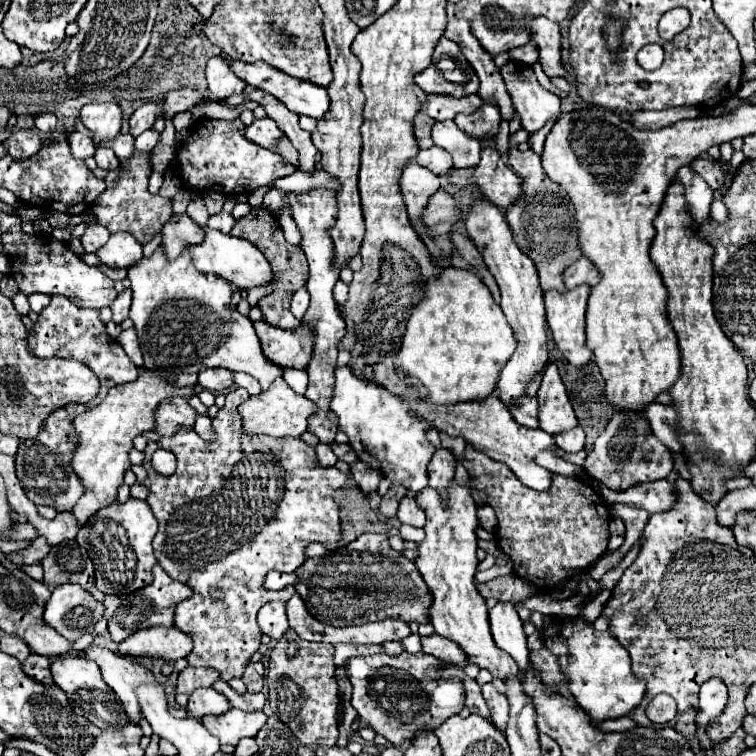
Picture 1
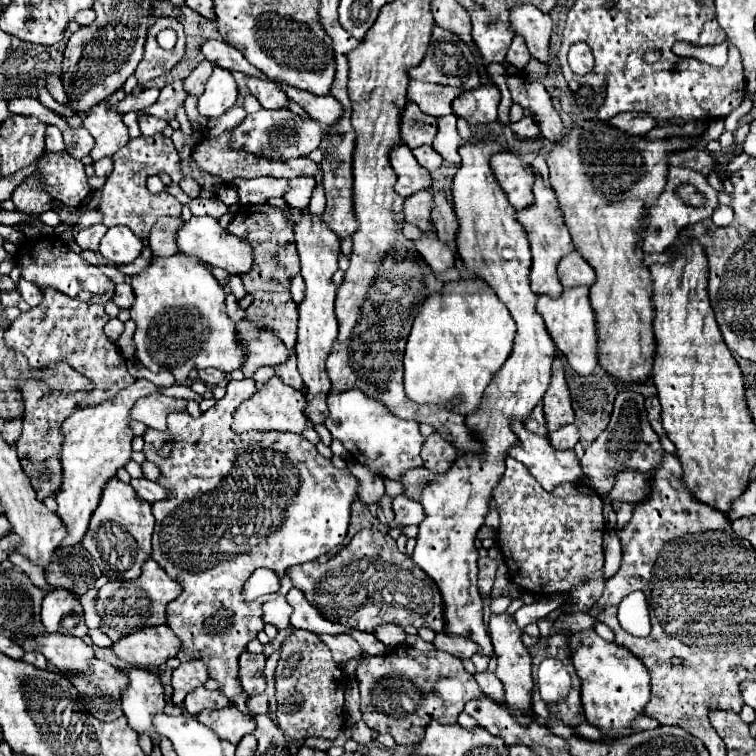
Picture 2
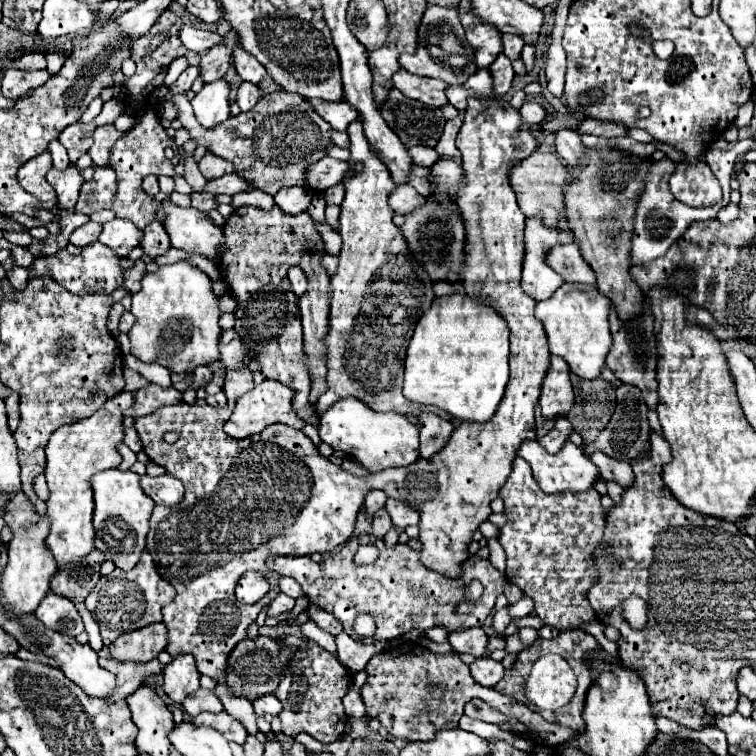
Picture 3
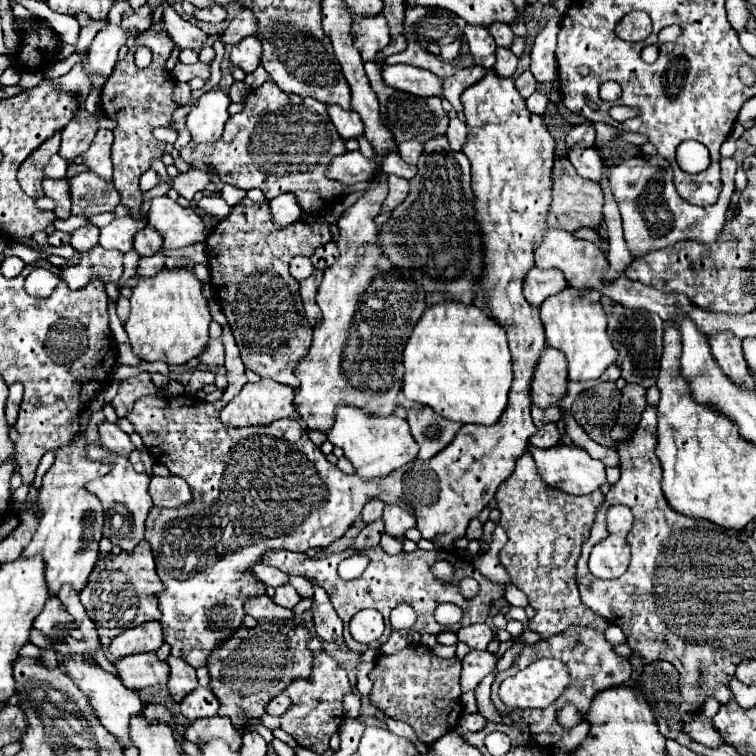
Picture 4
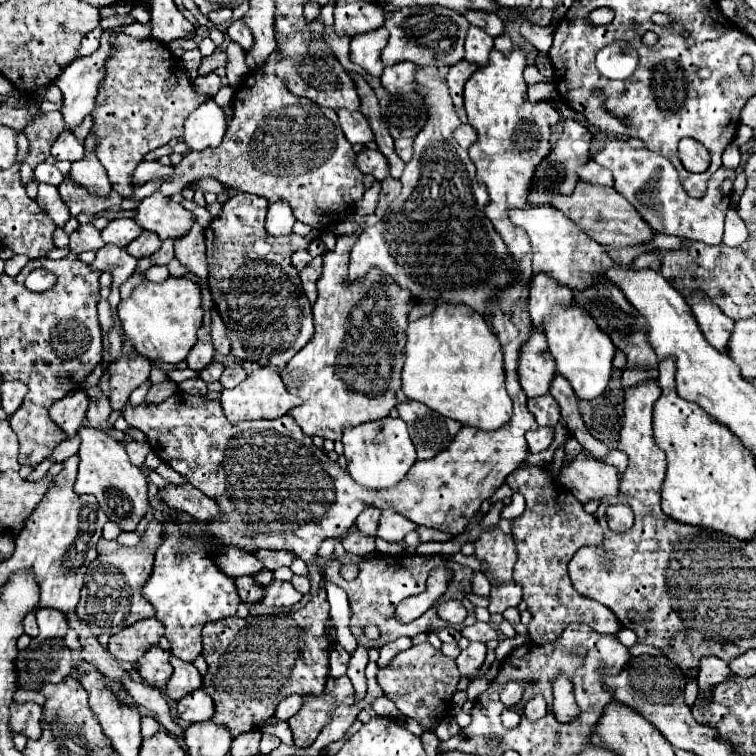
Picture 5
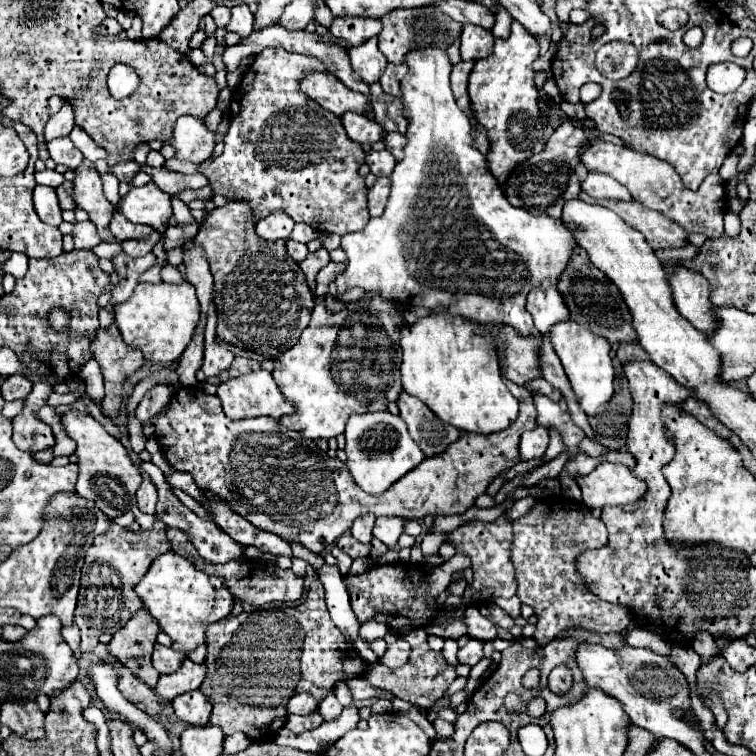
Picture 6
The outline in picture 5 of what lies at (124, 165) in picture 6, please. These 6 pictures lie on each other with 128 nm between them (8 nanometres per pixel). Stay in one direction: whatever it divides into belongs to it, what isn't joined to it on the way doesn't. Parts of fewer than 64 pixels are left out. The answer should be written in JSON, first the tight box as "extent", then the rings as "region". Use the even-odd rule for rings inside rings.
{"extent":[134,162,174,186],"region":[[[140,162],[134,172],[134,186],[142,186],[150,180],[170,180],[174,176],[172,166],[162,166],[160,162]]]}

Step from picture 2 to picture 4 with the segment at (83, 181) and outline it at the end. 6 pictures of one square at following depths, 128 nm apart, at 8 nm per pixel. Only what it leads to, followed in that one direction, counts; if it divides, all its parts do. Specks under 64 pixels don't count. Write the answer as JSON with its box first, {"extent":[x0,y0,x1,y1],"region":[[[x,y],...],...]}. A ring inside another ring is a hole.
{"extent":[42,178,70,218],"region":[[[46,178],[42,182],[42,186],[44,186],[46,196],[56,202],[54,214],[58,218],[70,218],[70,186],[68,186],[68,180],[66,178],[62,178],[62,180]]]}

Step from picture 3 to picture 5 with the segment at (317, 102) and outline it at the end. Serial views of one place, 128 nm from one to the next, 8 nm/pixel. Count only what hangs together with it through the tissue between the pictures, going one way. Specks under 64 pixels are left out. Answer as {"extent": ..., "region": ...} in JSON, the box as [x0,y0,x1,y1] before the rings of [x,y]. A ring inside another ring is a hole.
{"extent":[336,110,374,144],"region":[[[338,110],[336,114],[338,114],[340,126],[342,126],[342,132],[350,144],[366,144],[366,142],[374,140],[372,128],[368,126],[368,122],[364,120],[364,114],[360,110],[356,110],[356,112]]]}

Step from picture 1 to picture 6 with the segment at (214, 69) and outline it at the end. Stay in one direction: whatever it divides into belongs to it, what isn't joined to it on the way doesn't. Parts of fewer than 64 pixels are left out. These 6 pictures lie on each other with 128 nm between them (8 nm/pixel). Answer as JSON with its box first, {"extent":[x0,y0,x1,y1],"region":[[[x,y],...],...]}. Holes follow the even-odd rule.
{"extent":[174,116,216,164],"region":[[[182,116],[176,122],[174,128],[174,148],[176,148],[176,158],[184,162],[194,162],[200,164],[206,158],[212,156],[216,138],[214,130],[210,130],[202,118],[194,116]]]}

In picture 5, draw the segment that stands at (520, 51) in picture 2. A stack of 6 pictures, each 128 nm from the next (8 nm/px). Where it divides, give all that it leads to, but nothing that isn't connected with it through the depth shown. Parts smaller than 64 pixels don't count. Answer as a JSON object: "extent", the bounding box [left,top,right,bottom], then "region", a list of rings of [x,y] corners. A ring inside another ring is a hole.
{"extent":[464,10,504,38],"region":[[[472,10],[472,12],[466,12],[464,16],[472,26],[484,28],[492,38],[498,38],[498,36],[504,34],[504,22],[494,12],[476,12],[476,10]]]}

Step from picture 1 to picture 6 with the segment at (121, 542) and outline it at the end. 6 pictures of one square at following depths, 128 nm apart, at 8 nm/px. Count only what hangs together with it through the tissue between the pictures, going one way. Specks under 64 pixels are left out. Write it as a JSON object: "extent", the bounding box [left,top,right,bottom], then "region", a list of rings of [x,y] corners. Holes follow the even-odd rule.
{"extent":[62,410,142,518],"region":[[[76,410],[64,414],[62,424],[66,428],[66,434],[78,444],[76,456],[80,474],[76,482],[76,494],[94,500],[96,506],[110,518],[130,512],[136,506],[136,490],[142,484],[142,474],[140,468],[136,468],[134,462],[130,460],[124,444],[114,436],[110,436],[104,430],[104,426],[96,422],[92,416],[86,416]]]}

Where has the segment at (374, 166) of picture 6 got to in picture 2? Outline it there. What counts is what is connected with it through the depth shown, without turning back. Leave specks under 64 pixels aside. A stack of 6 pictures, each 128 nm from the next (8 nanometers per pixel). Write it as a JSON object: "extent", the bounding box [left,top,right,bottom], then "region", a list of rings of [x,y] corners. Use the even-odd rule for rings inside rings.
{"extent":[192,132,320,184],"region":[[[224,132],[216,138],[202,138],[194,152],[192,152],[192,158],[194,162],[198,164],[198,168],[202,172],[208,172],[212,176],[218,176],[224,184],[232,184],[236,178],[244,178],[244,180],[250,180],[250,178],[260,178],[260,176],[274,176],[274,178],[296,178],[296,176],[302,176],[304,172],[308,172],[308,176],[316,176],[320,172],[320,166],[314,164],[312,160],[308,158],[296,158],[296,160],[270,160],[270,158],[262,158],[262,156],[254,156],[250,152],[244,152],[244,150],[234,150],[230,148],[230,132]]]}

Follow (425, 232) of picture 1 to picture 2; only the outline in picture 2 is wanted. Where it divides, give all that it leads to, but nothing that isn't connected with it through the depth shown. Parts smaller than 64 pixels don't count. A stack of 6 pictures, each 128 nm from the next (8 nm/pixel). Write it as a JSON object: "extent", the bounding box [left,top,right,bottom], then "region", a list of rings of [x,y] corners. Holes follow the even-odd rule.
{"extent":[390,146,432,198],"region":[[[408,146],[394,148],[392,154],[390,154],[390,162],[392,162],[392,168],[398,174],[398,182],[396,182],[394,188],[402,198],[412,196],[412,194],[432,186],[430,172],[416,162],[416,158],[412,156]]]}

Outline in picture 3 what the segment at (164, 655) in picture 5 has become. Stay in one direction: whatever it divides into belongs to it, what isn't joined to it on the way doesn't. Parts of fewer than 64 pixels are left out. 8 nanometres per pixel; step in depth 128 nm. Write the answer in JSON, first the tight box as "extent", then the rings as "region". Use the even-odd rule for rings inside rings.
{"extent":[100,658,162,703],"region":[[[100,658],[100,666],[116,676],[116,687],[108,698],[111,703],[125,700],[136,691],[136,688],[140,688],[140,684],[144,684],[148,676],[162,672],[158,660],[152,660],[148,664],[132,664],[132,662],[118,662],[114,658]]]}

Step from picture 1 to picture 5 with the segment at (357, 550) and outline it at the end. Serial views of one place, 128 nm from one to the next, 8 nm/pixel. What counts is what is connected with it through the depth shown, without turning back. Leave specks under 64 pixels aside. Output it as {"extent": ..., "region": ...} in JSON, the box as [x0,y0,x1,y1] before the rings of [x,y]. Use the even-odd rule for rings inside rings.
{"extent":[256,550,476,648],"region":[[[260,550],[260,552],[256,552],[256,558],[258,558],[270,572],[274,572],[274,570],[280,568],[280,566],[290,566],[292,560],[296,558],[296,554],[294,554],[294,552],[284,552],[284,550],[280,550],[280,552]],[[405,553],[399,556],[377,555],[364,560],[360,560],[360,558],[356,558],[356,556],[348,556],[348,558],[354,560],[354,562],[358,562],[358,566],[360,566],[360,574],[358,574],[356,580],[346,582],[346,580],[340,576],[342,560],[330,560],[328,564],[324,564],[324,566],[320,568],[320,572],[322,572],[322,578],[324,578],[326,582],[332,582],[332,584],[344,588],[344,592],[348,594],[348,602],[350,602],[350,610],[352,610],[350,632],[356,636],[358,646],[382,648],[384,644],[388,644],[388,642],[392,642],[392,640],[396,640],[396,638],[400,638],[400,636],[414,638],[414,636],[420,634],[420,632],[426,632],[426,634],[428,634],[428,632],[436,632],[436,630],[440,630],[440,628],[450,626],[448,622],[444,622],[444,620],[440,620],[440,618],[436,616],[436,606],[438,606],[440,602],[444,602],[444,600],[462,600],[462,604],[466,606],[468,618],[462,622],[462,628],[464,628],[464,626],[472,626],[472,624],[476,622],[474,604],[466,598],[466,594],[472,592],[472,578],[474,578],[474,570],[470,570],[468,566],[462,566],[462,564],[450,560],[448,556],[442,556],[442,554],[430,556]],[[436,566],[448,566],[448,568],[452,568],[452,570],[456,572],[456,574],[454,574],[454,580],[450,582],[448,592],[446,592],[442,598],[438,598],[438,600],[428,608],[428,612],[424,612],[418,620],[414,620],[414,622],[410,622],[410,624],[400,624],[400,622],[394,618],[396,606],[398,606],[404,598],[416,596],[416,594],[424,592],[424,590],[426,590],[428,574],[430,574],[430,570],[436,568]],[[368,622],[374,622],[374,624],[378,624],[378,628],[380,628],[380,638],[378,638],[376,642],[368,640],[368,638],[362,634],[362,626],[368,624]]]}

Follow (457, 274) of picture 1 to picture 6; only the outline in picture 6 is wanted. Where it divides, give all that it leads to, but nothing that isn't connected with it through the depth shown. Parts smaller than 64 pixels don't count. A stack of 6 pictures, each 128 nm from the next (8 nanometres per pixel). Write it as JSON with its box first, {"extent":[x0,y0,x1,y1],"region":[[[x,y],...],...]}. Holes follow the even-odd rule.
{"extent":[400,312,518,434],"region":[[[432,312],[412,326],[402,326],[400,346],[404,350],[404,360],[400,364],[400,374],[404,392],[420,398],[440,420],[460,428],[462,432],[492,434],[508,428],[518,416],[518,400],[502,382],[496,346],[492,344],[492,338],[488,338],[490,336],[484,326],[460,316],[452,316],[450,312]]]}

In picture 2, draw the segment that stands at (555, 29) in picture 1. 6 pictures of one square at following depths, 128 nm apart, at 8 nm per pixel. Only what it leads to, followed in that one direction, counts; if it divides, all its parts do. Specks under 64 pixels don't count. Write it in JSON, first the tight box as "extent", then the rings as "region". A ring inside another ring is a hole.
{"extent":[510,6,554,66],"region":[[[516,6],[514,10],[510,10],[510,20],[512,20],[512,28],[516,34],[522,34],[530,54],[542,62],[544,66],[550,64],[550,54],[548,54],[548,46],[550,46],[550,36],[552,36],[552,28],[554,22],[548,14],[542,14],[536,6]]]}

